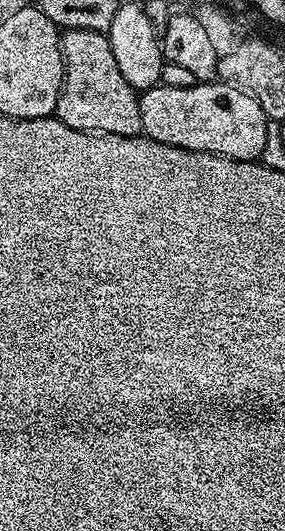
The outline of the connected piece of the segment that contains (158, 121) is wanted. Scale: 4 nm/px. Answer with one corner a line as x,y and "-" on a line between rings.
160,83
142,90
139,106
142,136
157,143
216,153
238,161
262,158
269,118
258,102
232,87
222,83
196,83
182,89

